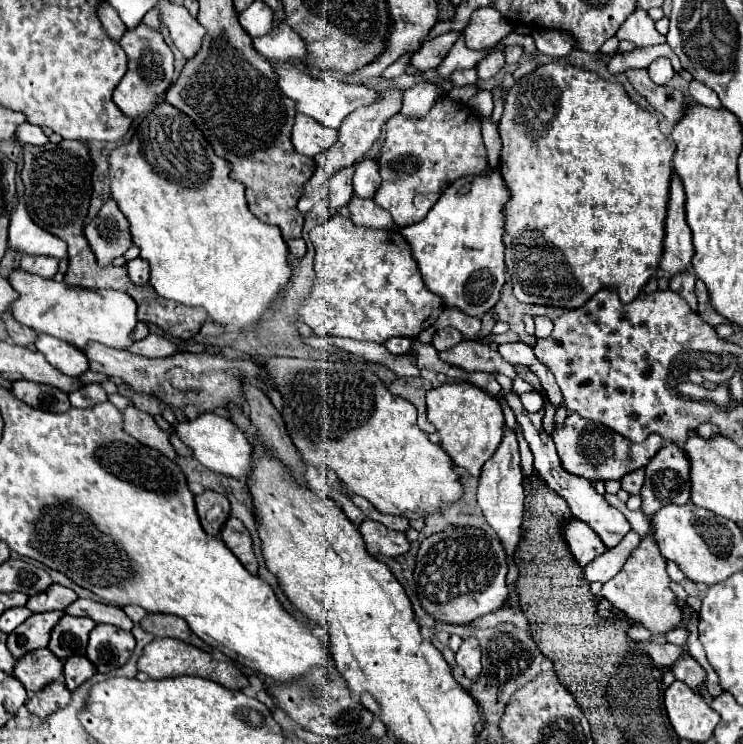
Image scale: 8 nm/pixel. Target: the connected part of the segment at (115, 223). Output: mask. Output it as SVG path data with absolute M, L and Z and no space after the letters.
M114 200L104 202L92 222L84 228L84 236L92 244L92 252L102 266L112 264L114 258L122 256L132 246L130 226Z

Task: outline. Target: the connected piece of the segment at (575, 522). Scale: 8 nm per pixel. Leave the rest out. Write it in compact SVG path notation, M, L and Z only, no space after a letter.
M578 518L566 520L562 526L562 534L564 534L564 540L566 540L570 552L574 554L574 560L582 568L590 560L594 560L596 556L606 552L606 546L602 546L602 540L598 538L598 534L586 522L580 522Z

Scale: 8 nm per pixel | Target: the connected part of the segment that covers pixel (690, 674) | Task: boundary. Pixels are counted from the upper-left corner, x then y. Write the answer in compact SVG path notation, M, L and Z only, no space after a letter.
M684 650L682 656L680 656L670 668L666 668L666 670L670 670L676 680L684 682L684 684L686 684L688 688L692 688L696 694L700 694L700 686L706 682L706 672L704 672L704 668L702 668L686 650Z

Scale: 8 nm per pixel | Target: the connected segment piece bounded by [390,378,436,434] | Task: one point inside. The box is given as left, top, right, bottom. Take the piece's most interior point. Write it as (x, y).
(414, 390)

